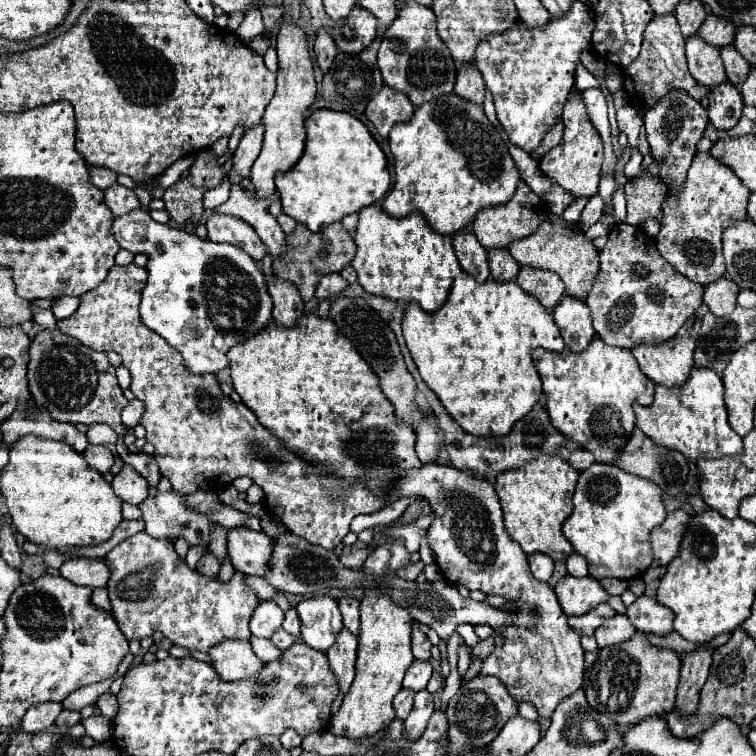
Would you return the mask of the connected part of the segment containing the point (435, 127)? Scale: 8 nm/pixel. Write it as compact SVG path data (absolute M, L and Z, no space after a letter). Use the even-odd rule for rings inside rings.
M454 93L424 103L422 107L416 107L410 121L396 123L392 127L388 141L390 151L394 155L396 183L382 203L384 213L390 217L420 213L428 221L428 225L440 235L456 235L460 229L468 227L474 221L480 209L504 205L522 181L522 175L512 155L508 153L506 143L502 141L494 125L486 119L484 109L480 105L472 105L460 99Z

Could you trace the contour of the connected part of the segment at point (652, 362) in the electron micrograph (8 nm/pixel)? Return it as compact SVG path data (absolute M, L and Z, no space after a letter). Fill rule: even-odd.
M692 315L682 325L682 329L676 333L676 337L672 337L672 339L668 339L664 343L656 343L656 345L640 345L640 347L634 347L632 349L632 355L636 357L642 373L650 381L660 383L664 387L680 387L688 379L688 373L694 367L694 347L696 347L698 335L700 335L700 319L696 315Z

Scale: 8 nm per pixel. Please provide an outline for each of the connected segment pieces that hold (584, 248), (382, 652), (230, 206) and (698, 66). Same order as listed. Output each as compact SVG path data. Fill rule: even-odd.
M548 213L548 219L538 227L538 231L534 235L514 241L508 247L508 251L522 267L554 271L564 281L566 293L570 297L584 301L588 291L592 289L596 271L598 271L598 251L596 251L592 239L588 239L584 233L580 233L574 223L566 223L558 215Z
M368 589L360 605L360 637L358 637L358 659L356 677L338 713L330 721L330 731L348 739L364 739L382 731L392 719L396 719L392 699L402 689L406 669L414 657L410 651L412 617L406 609L398 607L390 597Z
M234 183L230 199L216 211L234 215L250 223L258 233L258 237L262 239L262 243L268 247L270 257L276 261L286 251L286 235L276 223L276 217L272 217L270 203L272 199L256 199L252 191L244 191L238 183Z
M698 35L686 39L686 57L688 57L690 73L700 85L712 89L722 81L726 81L720 51L708 45L706 41L702 41Z

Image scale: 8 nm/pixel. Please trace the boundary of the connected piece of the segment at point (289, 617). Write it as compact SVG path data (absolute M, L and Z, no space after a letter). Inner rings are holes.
M290 607L286 611L286 619L282 623L282 629L286 629L294 637L300 637L300 617L298 617L298 613L296 613L294 607Z

